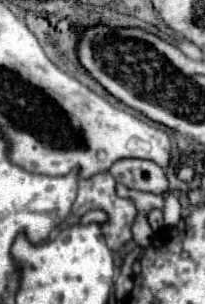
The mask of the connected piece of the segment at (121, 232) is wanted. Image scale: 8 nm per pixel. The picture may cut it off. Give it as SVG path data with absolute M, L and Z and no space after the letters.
M109 171L97 173L97 175L89 177L89 179L81 179L77 199L73 203L73 215L77 215L77 217L81 217L83 213L87 213L91 209L99 209L99 211L107 213L107 221L101 225L101 231L105 231L105 241L107 241L107 247L111 251L119 251L125 243L129 243L133 239L131 227L133 227L135 217L137 217L137 207L135 207L133 199L119 197L115 185L117 185L117 181L113 179L113 175Z

